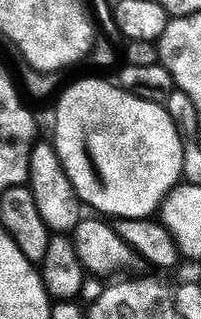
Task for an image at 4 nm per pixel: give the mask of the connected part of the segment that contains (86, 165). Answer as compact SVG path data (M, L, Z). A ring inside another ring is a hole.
M79 79L64 89L55 107L53 146L80 200L103 217L145 219L154 216L164 196L180 182L183 173L183 142L166 106L137 97L108 80L106 83L103 79Z

